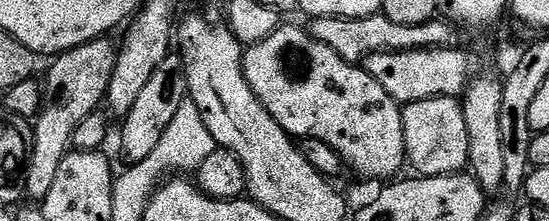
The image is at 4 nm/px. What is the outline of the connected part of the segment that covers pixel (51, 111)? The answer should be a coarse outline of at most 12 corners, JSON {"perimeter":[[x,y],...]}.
{"perimeter":[[118,46],[66,49],[45,81],[25,197],[43,203],[73,132],[102,108]]}

